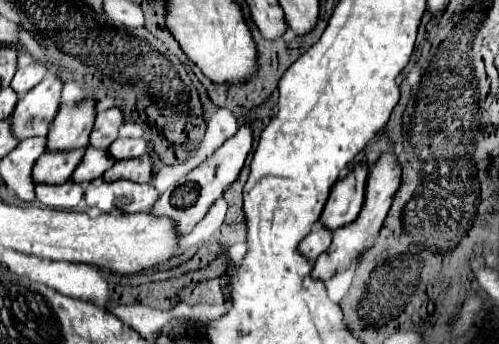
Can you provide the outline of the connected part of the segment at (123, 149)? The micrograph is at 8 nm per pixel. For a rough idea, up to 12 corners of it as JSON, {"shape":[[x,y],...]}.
{"shape":[[117,139],[109,151],[115,159],[141,157],[147,139]]}

